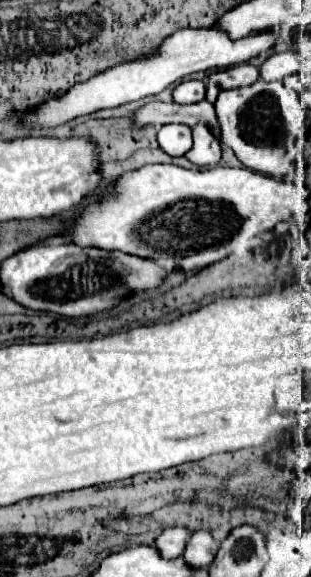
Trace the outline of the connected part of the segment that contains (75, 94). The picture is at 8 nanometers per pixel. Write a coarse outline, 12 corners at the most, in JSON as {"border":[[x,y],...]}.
{"border":[[183,28],[49,100],[27,120],[57,126],[159,94],[181,78],[249,62],[281,32],[231,40]]}

